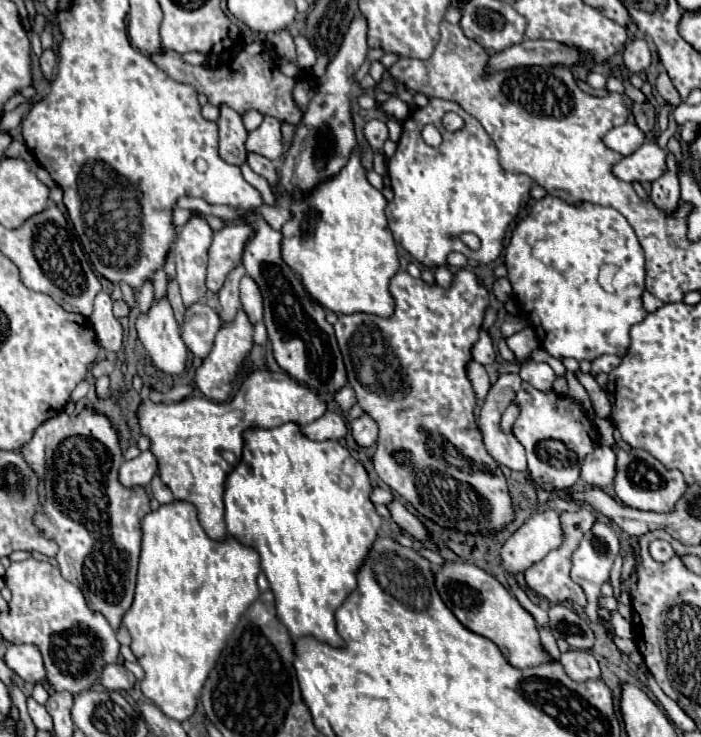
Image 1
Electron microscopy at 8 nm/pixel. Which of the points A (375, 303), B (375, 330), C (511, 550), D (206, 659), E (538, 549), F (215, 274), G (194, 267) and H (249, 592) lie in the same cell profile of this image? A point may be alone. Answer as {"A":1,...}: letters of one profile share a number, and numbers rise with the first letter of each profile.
{"A":1,"B":2,"C":3,"D":4,"E":3,"F":5,"G":6,"H":4}

